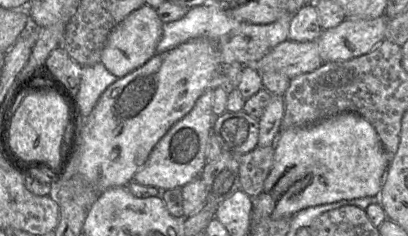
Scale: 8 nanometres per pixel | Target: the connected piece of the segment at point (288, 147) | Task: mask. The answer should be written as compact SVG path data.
M344 112L304 127L282 130L274 144L274 161L260 195L253 198L252 217L280 219L313 206L340 200L379 196L391 157L389 157L375 128L363 116Z

